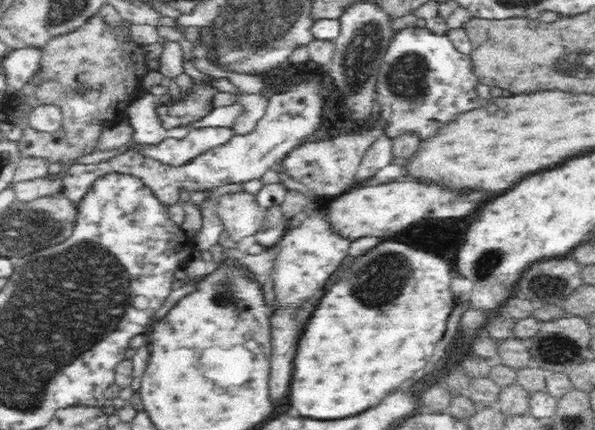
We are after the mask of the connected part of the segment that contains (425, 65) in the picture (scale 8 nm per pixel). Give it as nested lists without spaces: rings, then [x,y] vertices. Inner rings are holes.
[[[415,26],[401,29],[392,39],[393,44],[381,60],[376,90],[388,137],[394,139],[409,133],[420,141],[428,141],[461,112],[481,106],[471,57],[457,51],[447,34],[437,35],[427,27]]]

